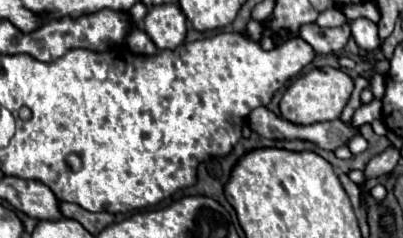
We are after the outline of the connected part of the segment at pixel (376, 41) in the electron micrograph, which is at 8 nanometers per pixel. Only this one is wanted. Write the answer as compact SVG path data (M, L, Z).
M357 18L351 22L351 36L359 48L371 52L381 46L381 38L377 34L377 24L367 18Z

